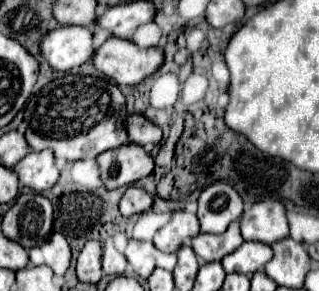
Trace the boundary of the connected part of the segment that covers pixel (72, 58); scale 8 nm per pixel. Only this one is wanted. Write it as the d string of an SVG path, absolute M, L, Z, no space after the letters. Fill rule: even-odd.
M59 26L41 38L39 52L53 70L65 72L91 60L91 36L87 26Z

